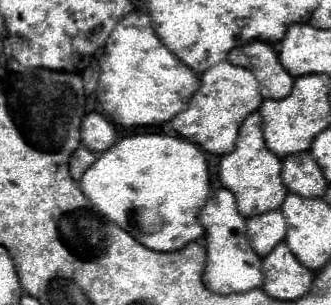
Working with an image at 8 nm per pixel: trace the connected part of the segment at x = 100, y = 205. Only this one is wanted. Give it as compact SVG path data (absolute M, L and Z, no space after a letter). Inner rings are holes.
M161 133L123 137L99 155L79 185L99 211L149 249L175 251L203 235L197 213L209 195L209 173L203 151L187 139Z

